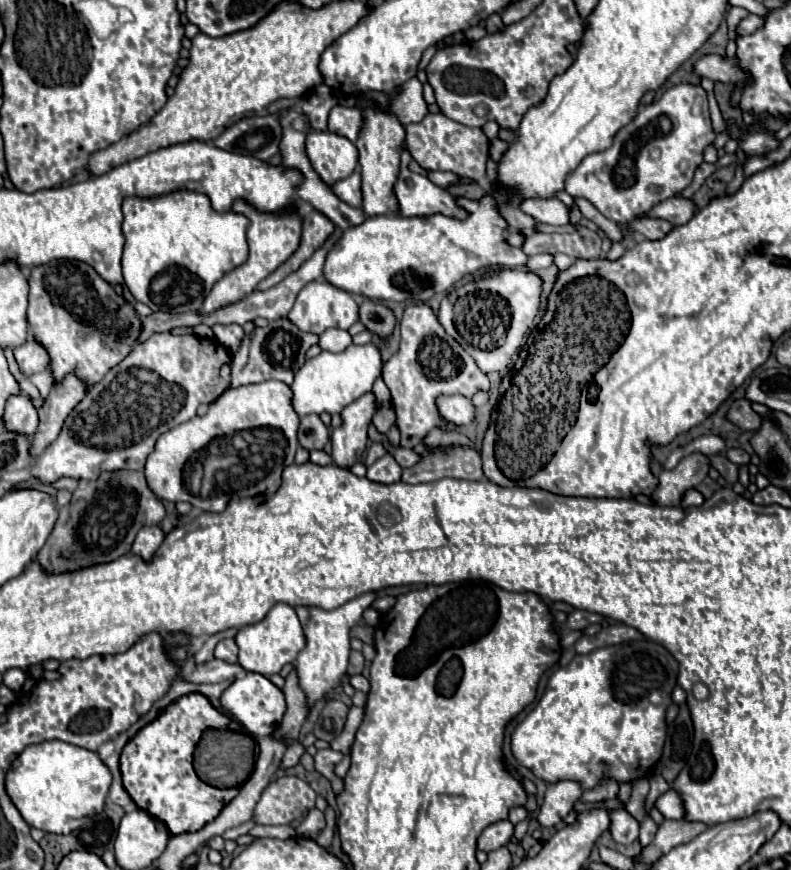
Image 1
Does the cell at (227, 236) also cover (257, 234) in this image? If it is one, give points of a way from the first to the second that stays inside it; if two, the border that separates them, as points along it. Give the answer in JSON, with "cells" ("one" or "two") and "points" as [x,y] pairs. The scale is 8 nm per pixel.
{"cells":"two","points":[[224,276],[228,272],[232,272],[234,268],[244,264],[249,256],[246,232],[250,220],[244,215],[232,212],[232,209]]}

